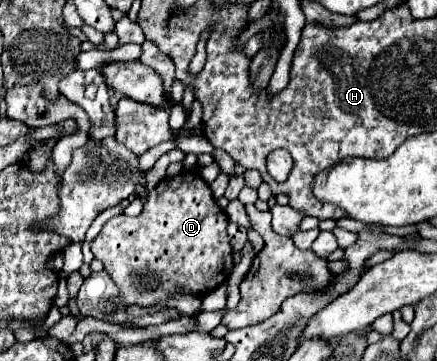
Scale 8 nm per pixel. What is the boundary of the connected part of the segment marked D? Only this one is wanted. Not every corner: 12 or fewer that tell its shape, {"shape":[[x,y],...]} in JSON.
{"shape":[[199,174],[159,180],[91,242],[127,306],[205,296],[235,266]]}

